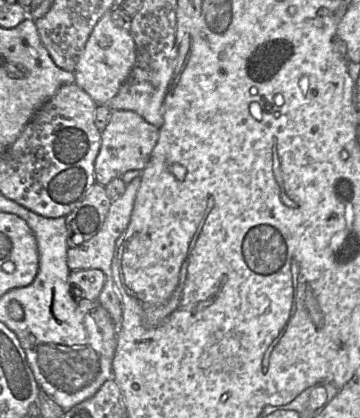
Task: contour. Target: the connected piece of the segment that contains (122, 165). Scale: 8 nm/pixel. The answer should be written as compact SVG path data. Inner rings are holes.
M112 110L101 132L101 146L95 159L96 182L105 186L130 170L143 170L150 160L159 138L159 128L129 110Z

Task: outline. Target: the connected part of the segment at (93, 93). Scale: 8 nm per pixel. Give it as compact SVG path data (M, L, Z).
M107 11L94 26L75 70L75 83L98 105L107 104L128 78L136 61L136 45L130 34L118 27Z

